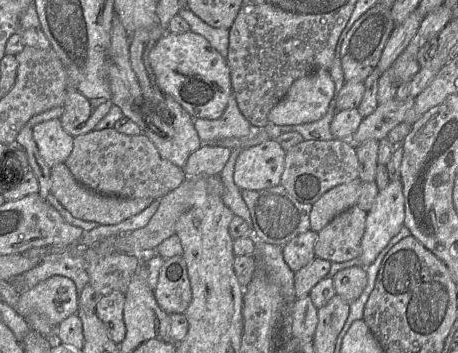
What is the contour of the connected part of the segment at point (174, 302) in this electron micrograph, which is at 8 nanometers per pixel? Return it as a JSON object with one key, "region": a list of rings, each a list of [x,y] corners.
{"region":[[[182,255],[165,259],[154,296],[159,307],[167,315],[185,313],[192,299],[192,290]]]}

